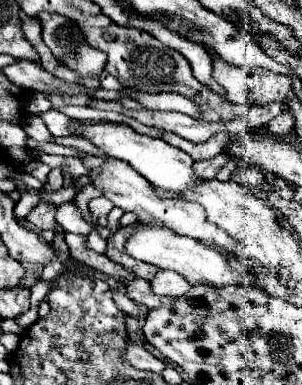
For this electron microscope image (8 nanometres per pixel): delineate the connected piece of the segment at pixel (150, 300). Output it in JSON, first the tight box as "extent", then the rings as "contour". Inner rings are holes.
{"extent":[127,280,175,310],"contour":[[[137,280],[135,284],[127,286],[127,294],[129,294],[131,300],[135,300],[137,304],[147,306],[149,310],[159,308],[159,306],[169,306],[171,302],[175,302],[173,298],[165,298],[165,296],[159,296],[159,294],[155,296],[155,292],[149,286],[149,282],[145,282],[145,280]]]}

